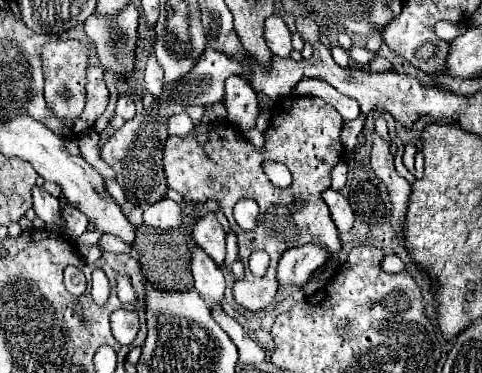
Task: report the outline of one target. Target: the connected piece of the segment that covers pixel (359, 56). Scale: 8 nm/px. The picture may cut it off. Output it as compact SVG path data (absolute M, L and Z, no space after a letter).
M352 46L350 56L356 63L365 64L373 60L376 54L366 50L366 48Z

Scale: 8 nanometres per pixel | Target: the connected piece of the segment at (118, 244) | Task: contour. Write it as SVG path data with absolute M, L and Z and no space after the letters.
M104 234L102 238L100 238L100 248L104 250L104 252L116 252L116 254L130 254L132 252L132 246L130 244L126 244L126 242L122 242L120 238L116 238L116 236L110 236L110 234Z

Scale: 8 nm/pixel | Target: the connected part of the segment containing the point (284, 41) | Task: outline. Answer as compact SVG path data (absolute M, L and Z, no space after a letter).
M270 16L266 20L266 42L268 48L280 56L280 58L288 58L292 52L292 44L290 44L290 30L286 26L286 22L280 16Z

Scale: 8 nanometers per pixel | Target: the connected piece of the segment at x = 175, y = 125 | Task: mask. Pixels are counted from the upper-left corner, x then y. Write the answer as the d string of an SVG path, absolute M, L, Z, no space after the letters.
M174 114L168 118L168 132L180 132L180 136L186 136L190 132L190 128L194 128L192 120L188 114Z

